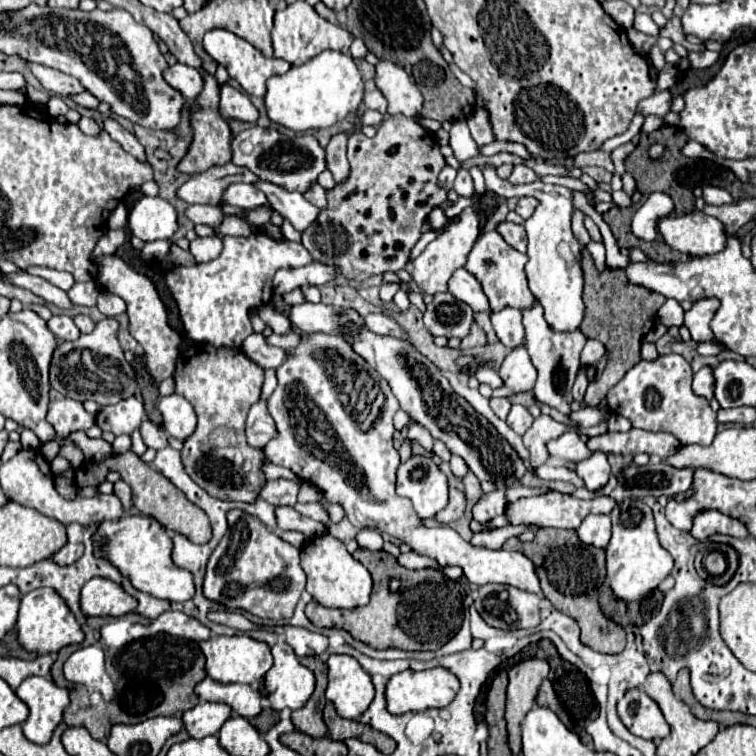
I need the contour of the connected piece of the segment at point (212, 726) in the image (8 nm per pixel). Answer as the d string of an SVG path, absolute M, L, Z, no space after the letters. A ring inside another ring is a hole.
M200 702L196 708L184 712L182 720L192 738L206 738L218 734L222 724L232 716L232 708L222 702Z

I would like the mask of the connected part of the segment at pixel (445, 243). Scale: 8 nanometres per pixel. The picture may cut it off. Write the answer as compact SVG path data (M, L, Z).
M474 206L464 208L456 218L452 218L444 232L438 234L438 238L434 238L426 250L412 262L410 274L412 278L418 282L418 286L426 292L426 294L438 294L438 292L446 292L448 290L448 278L452 276L454 270L462 268L466 264L466 258L476 242L476 238L480 236L480 214Z

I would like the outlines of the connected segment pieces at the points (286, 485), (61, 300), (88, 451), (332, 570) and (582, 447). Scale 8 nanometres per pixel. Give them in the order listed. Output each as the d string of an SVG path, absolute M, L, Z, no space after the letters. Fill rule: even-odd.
M278 478L267 481L266 486L260 490L260 498L264 498L272 506L294 506L298 490L300 490L298 480Z
M4 274L4 280L14 284L14 286L20 286L20 288L26 288L30 292L34 292L36 296L44 298L48 304L54 304L62 310L68 310L68 308L74 308L74 304L70 302L68 298L68 292L56 288L54 284L50 284L48 280L44 278L38 278L38 276L30 276L30 274Z
M74 432L74 434L70 434L70 438L66 438L62 444L70 444L70 442L76 442L76 444L82 448L86 460L90 460L90 458L92 458L92 460L104 460L104 458L114 456L114 450L112 450L112 446L110 446L108 442L104 442L102 438L90 440L84 432Z
M324 534L318 538L308 540L302 550L302 568L308 576L306 590L312 594L316 602L328 608L356 608L364 606L370 600L370 590L372 590L372 576L370 572L346 550L344 542L338 538Z
M566 432L560 438L552 440L548 444L548 452L550 452L550 456L564 458L568 462L580 462L580 460L586 460L592 456L586 442L582 442L576 432Z

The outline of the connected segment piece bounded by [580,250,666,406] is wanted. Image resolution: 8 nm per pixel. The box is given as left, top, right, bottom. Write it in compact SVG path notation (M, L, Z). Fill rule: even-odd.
M588 250L582 252L582 270L584 270L584 304L586 304L586 312L584 312L584 322L580 324L580 330L588 336L588 338L596 338L606 346L608 352L608 362L604 372L600 374L600 378L596 382L590 382L586 396L584 396L584 404L586 406L598 406L608 390L620 382L620 378L636 364L640 362L640 340L646 332L650 332L656 326L656 312L658 308L664 304L664 296L656 294L652 290L634 286L626 280L624 270L606 270L606 272L598 272L594 268L592 256Z

